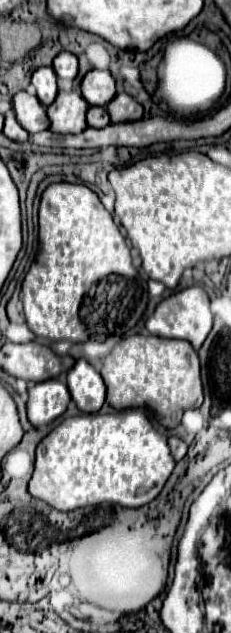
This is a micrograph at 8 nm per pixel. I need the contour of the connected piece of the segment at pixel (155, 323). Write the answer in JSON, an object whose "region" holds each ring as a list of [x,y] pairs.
{"region":[[[191,286],[185,288],[181,292],[175,292],[173,296],[161,300],[153,312],[153,316],[145,322],[147,330],[153,336],[163,336],[163,338],[179,338],[179,340],[187,340],[191,342],[191,346],[195,350],[201,348],[201,344],[205,342],[207,334],[211,332],[213,326],[213,314],[209,310],[209,296],[201,286]]]}

